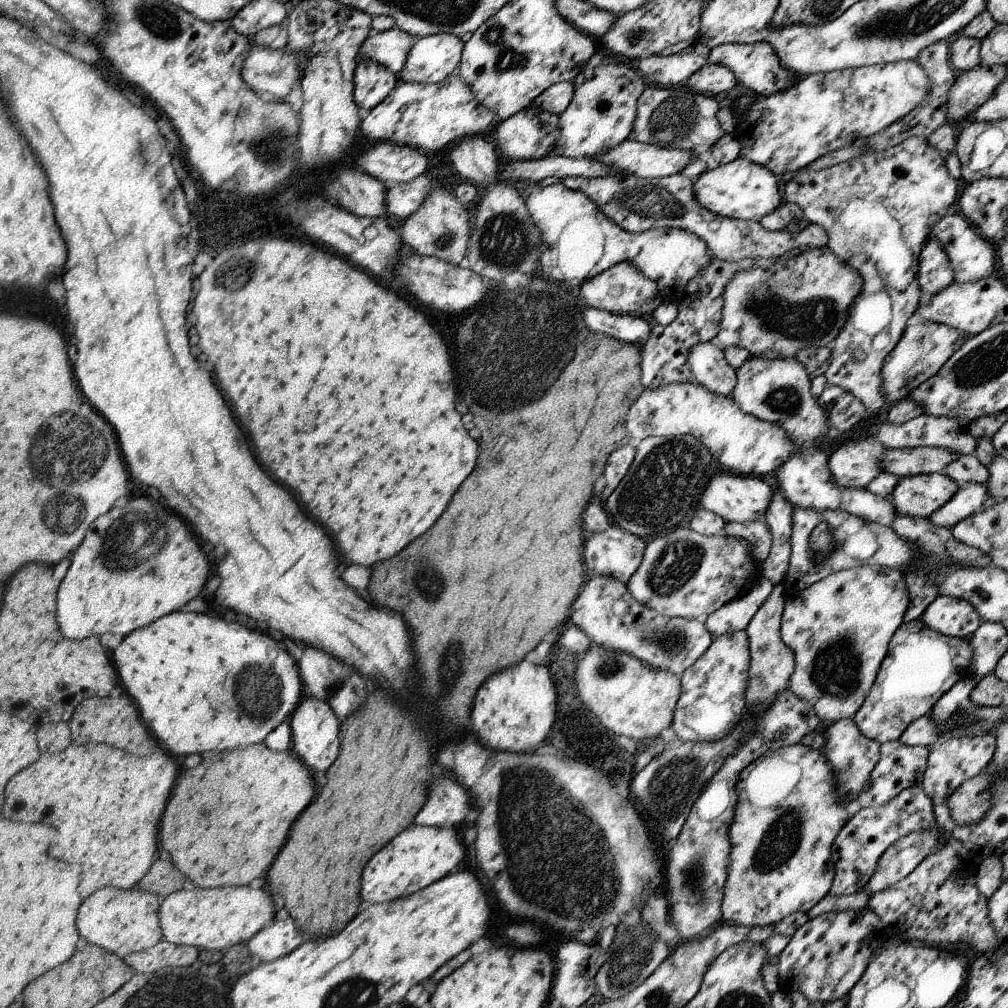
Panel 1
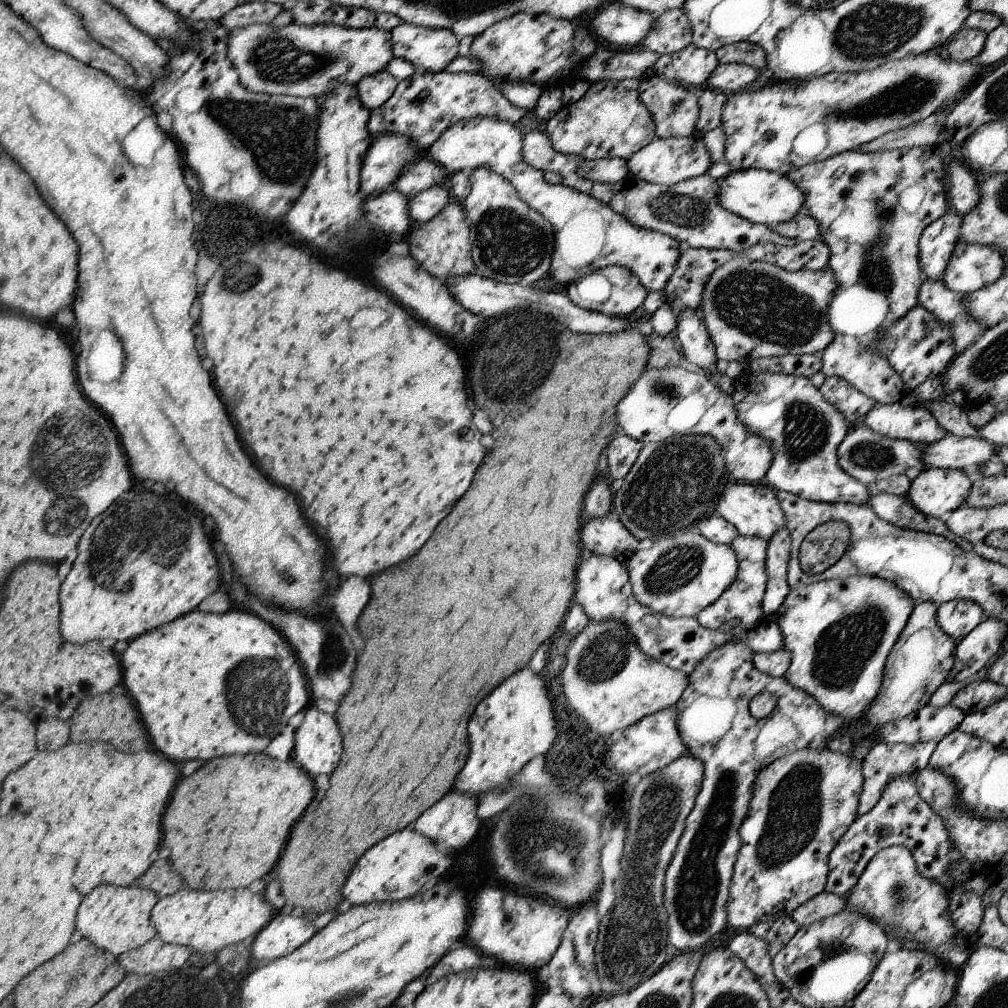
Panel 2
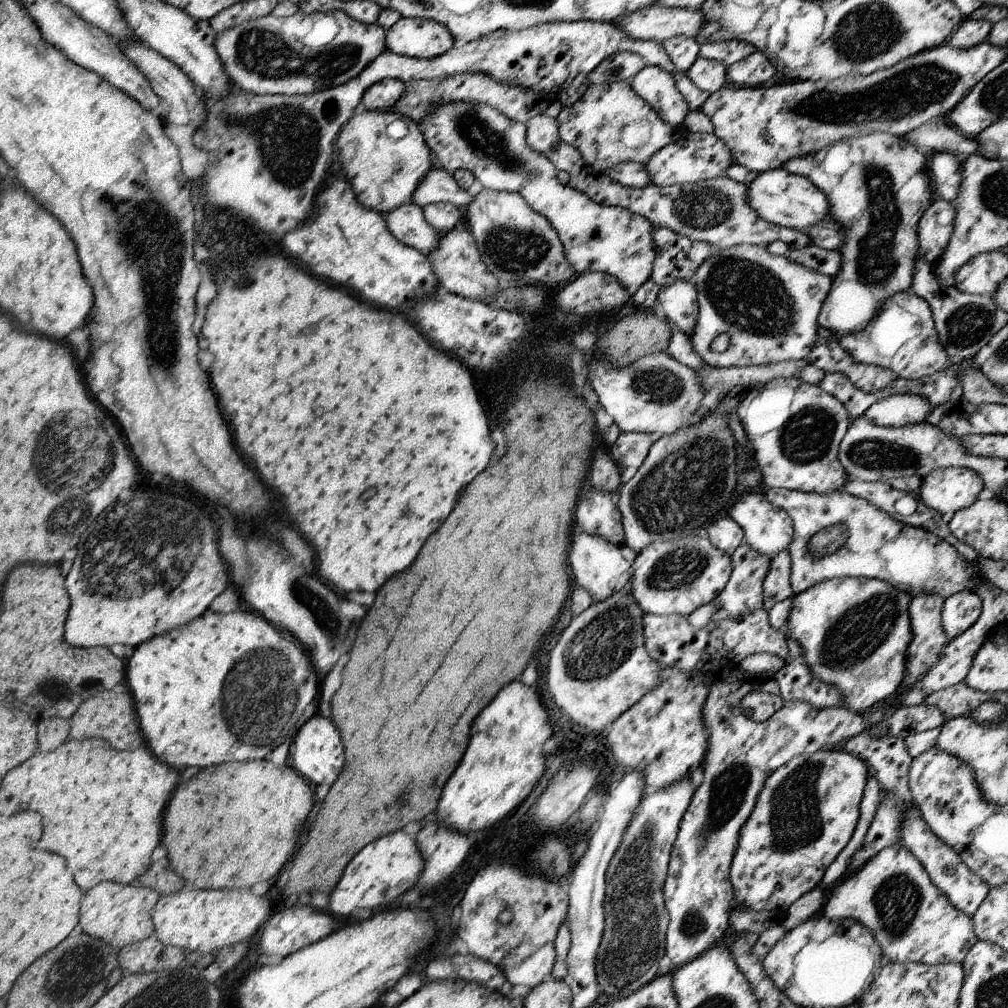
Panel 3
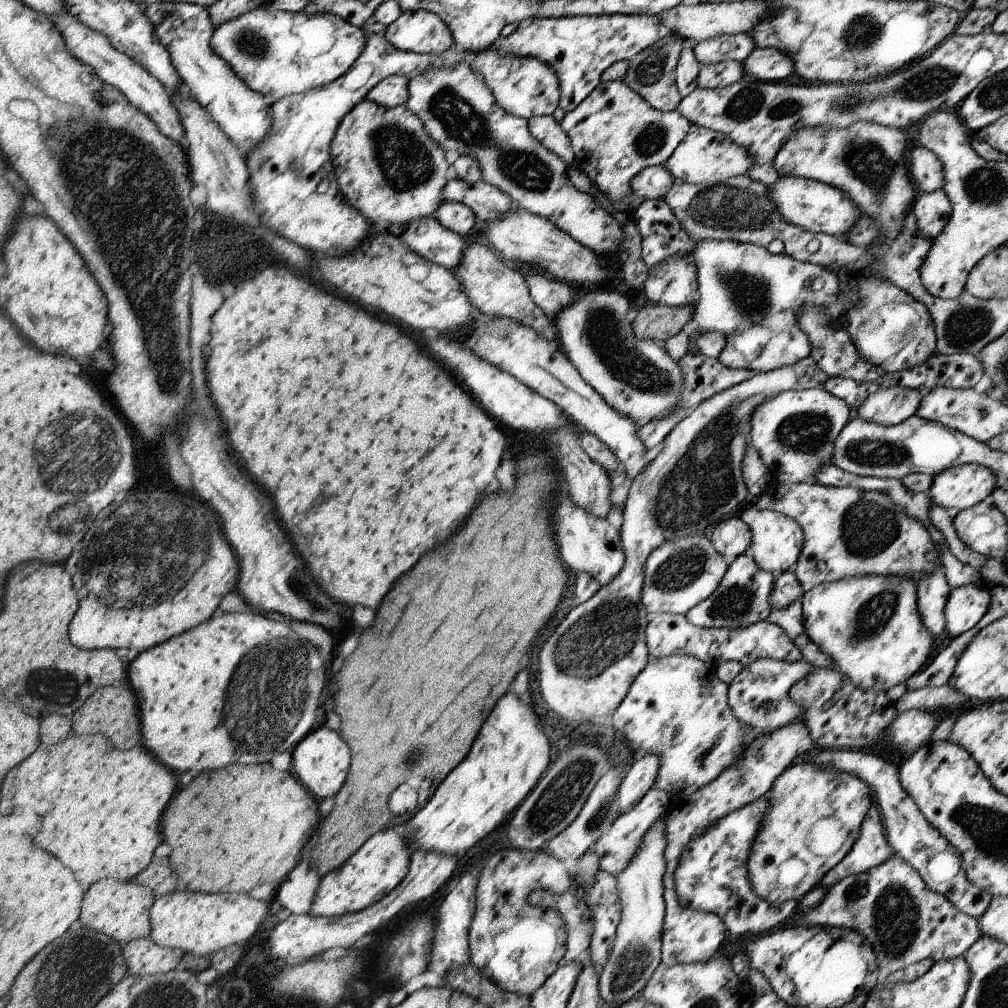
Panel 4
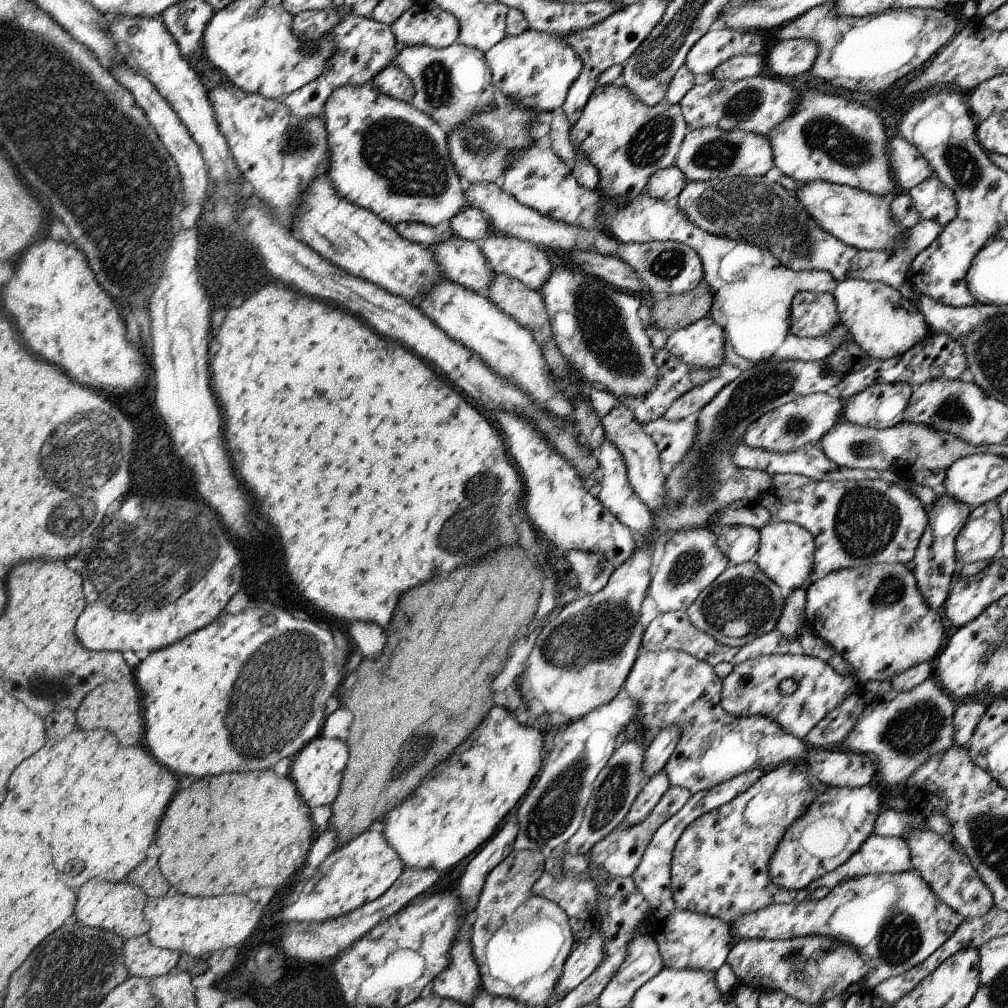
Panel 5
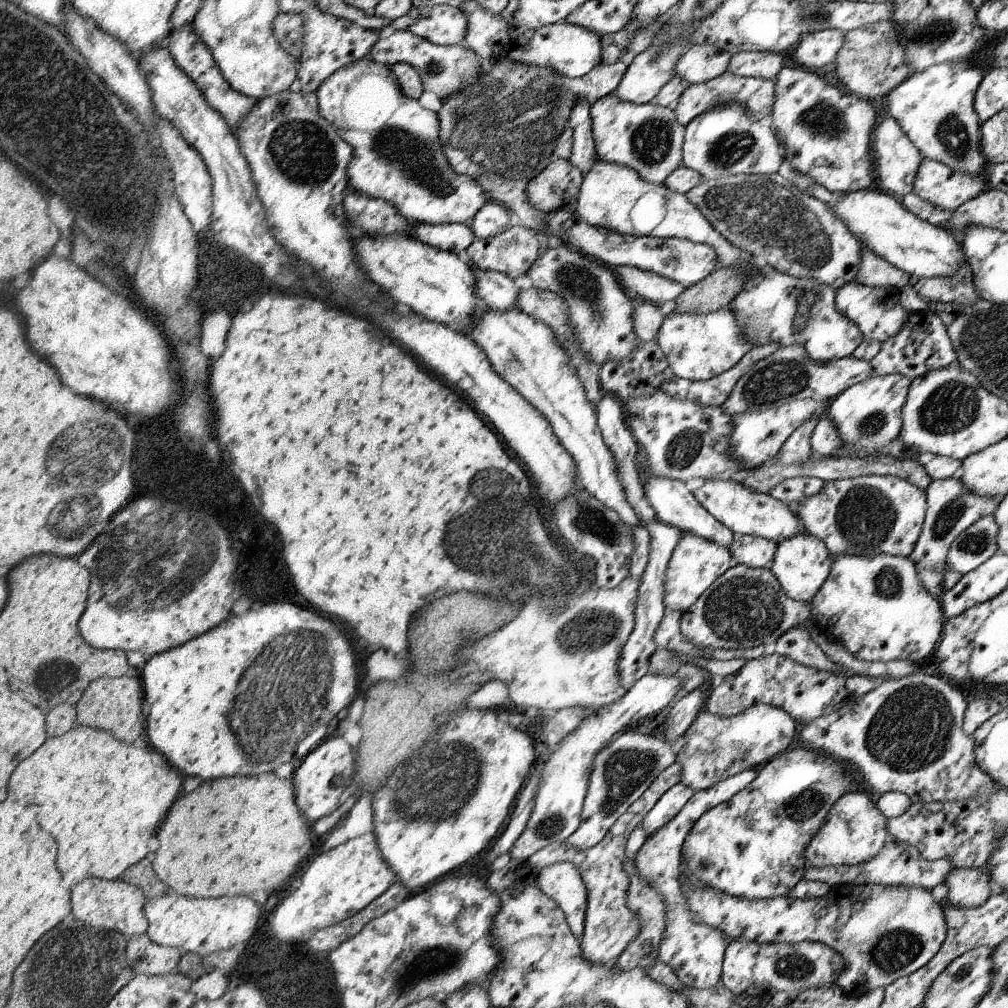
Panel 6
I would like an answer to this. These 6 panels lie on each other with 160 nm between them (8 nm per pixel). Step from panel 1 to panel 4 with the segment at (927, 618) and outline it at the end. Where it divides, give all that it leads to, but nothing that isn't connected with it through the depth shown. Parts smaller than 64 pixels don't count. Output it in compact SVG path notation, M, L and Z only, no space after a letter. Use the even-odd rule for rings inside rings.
M983 580L982 585L969 584L952 589L946 606L945 628L950 638L956 638L978 624L988 610L991 601L989 588L992 586L994 584Z

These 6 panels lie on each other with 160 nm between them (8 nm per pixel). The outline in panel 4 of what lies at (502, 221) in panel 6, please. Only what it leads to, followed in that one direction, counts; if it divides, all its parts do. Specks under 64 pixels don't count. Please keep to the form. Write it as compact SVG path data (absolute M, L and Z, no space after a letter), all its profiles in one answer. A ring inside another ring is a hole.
M445 201L436 214L436 220L448 230L465 237L476 224L476 215L465 204Z

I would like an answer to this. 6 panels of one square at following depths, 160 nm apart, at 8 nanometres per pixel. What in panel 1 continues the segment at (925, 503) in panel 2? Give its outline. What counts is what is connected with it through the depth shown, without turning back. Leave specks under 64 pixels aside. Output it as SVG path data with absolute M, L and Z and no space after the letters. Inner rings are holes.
M928 473L900 477L891 495L894 498L894 506L898 514L928 519L942 505L948 504L958 489L959 484L954 482L948 475L944 473Z

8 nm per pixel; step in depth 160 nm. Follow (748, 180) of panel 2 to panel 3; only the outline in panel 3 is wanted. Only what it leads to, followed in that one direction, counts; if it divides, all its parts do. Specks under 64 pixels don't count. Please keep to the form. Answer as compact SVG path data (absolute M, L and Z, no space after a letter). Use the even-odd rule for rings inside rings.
M784 167L758 173L757 177L747 184L749 205L766 222L774 223L789 229L804 230L817 225L829 217L829 198L810 179L802 174L792 174Z

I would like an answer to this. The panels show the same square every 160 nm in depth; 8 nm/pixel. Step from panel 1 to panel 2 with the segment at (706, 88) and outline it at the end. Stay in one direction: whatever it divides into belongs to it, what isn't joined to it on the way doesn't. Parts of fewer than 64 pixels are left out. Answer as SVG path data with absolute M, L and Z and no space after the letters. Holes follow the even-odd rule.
M738 63L719 64L705 87L725 94L738 93L744 86L754 82L758 76L760 76L760 71L753 67Z

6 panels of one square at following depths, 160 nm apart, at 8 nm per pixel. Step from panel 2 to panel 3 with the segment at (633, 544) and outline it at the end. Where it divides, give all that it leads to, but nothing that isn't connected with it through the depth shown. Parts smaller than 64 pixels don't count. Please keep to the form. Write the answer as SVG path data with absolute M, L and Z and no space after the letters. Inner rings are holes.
M588 492L578 504L576 524L580 530L586 530L586 534L606 539L617 547L626 546L624 519L617 504L612 502L610 493Z

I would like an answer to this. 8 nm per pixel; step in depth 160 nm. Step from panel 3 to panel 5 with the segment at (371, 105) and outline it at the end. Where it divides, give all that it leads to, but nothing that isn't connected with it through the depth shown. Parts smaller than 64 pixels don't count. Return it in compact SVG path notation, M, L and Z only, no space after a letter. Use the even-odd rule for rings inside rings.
M390 64L382 69L372 80L373 87L382 95L400 99L404 102L412 102L416 87L412 79L395 64Z

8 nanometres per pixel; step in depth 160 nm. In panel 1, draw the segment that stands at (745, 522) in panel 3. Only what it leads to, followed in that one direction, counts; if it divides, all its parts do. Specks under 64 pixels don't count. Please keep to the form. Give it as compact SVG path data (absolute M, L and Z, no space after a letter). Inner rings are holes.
M716 473L710 478L708 489L700 496L699 508L714 511L727 523L728 521L752 522L762 519L772 502L774 492L761 477L738 475L734 473Z

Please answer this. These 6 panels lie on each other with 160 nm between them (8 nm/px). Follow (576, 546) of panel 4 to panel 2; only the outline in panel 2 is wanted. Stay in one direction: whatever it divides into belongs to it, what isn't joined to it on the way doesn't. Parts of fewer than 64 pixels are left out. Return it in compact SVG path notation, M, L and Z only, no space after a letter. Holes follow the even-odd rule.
M588 554L582 558L582 566L578 568L578 598L574 598L574 602L582 606L590 621L619 619L630 628L630 634L634 635L644 654L687 675L692 673L712 650L727 642L748 643L753 654L769 653L784 648L780 627L776 618L771 615L764 615L755 624L747 627L734 624L714 630L702 626L697 617L669 617L638 604L632 588L628 568L620 560Z

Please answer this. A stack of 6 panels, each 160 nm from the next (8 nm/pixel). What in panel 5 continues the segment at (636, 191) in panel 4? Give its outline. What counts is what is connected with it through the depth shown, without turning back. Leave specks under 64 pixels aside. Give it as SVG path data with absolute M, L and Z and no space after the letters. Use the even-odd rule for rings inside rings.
M675 165L657 170L646 186L646 192L655 199L675 202L688 180Z

